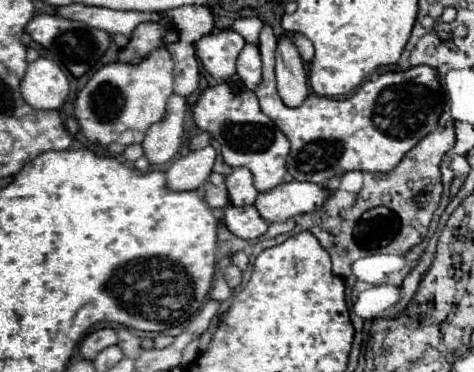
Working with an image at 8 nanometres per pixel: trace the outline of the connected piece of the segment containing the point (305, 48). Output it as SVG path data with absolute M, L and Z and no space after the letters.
M295 34L295 46L305 62L309 62L313 58L313 44L303 34Z

